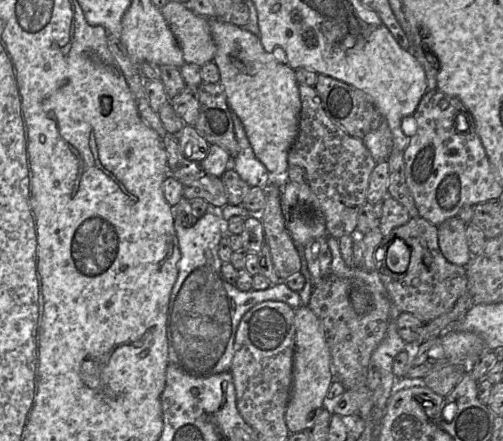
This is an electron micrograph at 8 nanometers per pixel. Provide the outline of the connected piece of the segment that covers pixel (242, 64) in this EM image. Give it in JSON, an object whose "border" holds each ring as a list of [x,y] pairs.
{"border":[[[209,17],[207,20],[216,44],[213,62],[219,69],[219,83],[224,89],[228,106],[241,120],[255,156],[268,170],[269,183],[275,183],[281,187],[282,193],[282,187],[289,181],[287,176],[288,154],[298,135],[301,112],[299,83],[295,76],[295,69],[278,61],[272,53],[266,52],[260,38],[244,27],[235,26],[218,17]]]}

